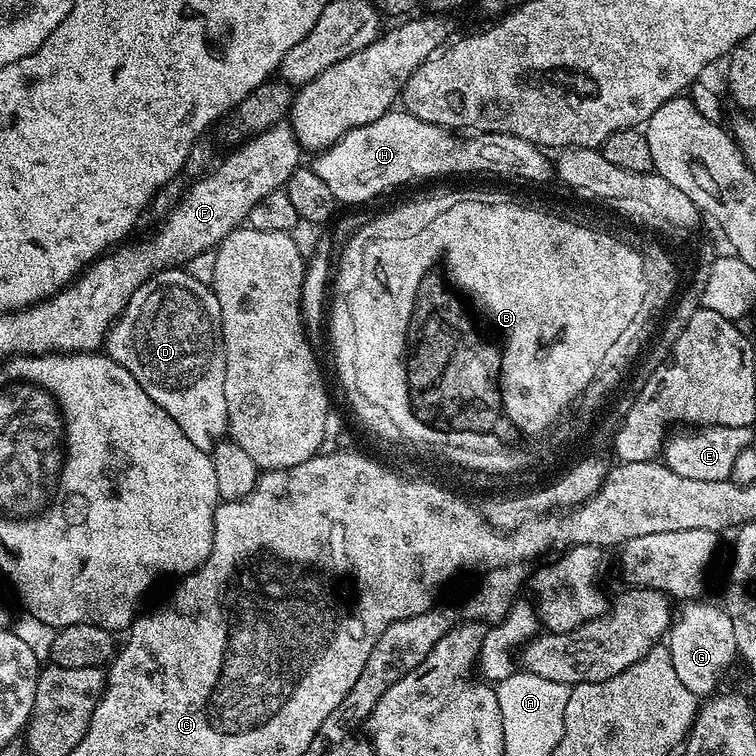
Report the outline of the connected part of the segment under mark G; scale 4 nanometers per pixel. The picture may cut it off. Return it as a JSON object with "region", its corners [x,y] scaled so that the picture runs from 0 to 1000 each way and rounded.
{"region":[[[929,794],[906,798],[893,811],[881,847],[902,907],[922,923],[938,922],[948,914],[947,907],[976,868],[971,828],[962,806],[931,798]]]}

